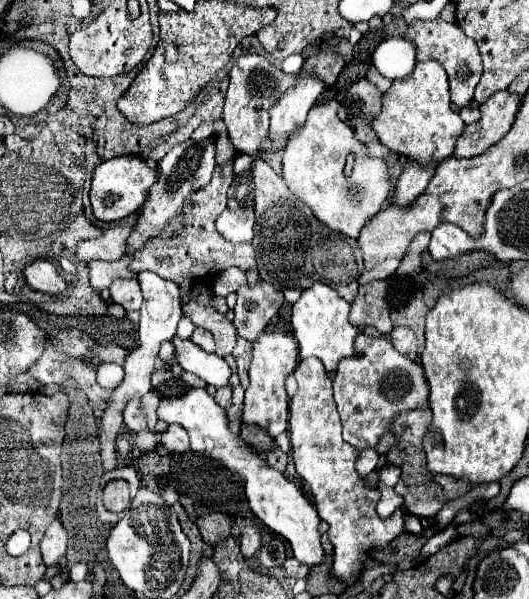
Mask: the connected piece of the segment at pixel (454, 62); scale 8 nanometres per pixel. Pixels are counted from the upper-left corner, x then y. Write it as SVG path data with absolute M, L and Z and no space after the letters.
M440 18L430 20L430 22L416 22L414 26L410 26L406 30L404 38L408 38L410 42L416 44L416 58L418 60L438 60L444 66L444 70L448 72L448 80L450 80L452 102L458 108L464 108L466 104L472 102L474 88L482 76L482 58L476 48L476 42L472 38L468 38L458 24L454 24L454 22L450 24Z

